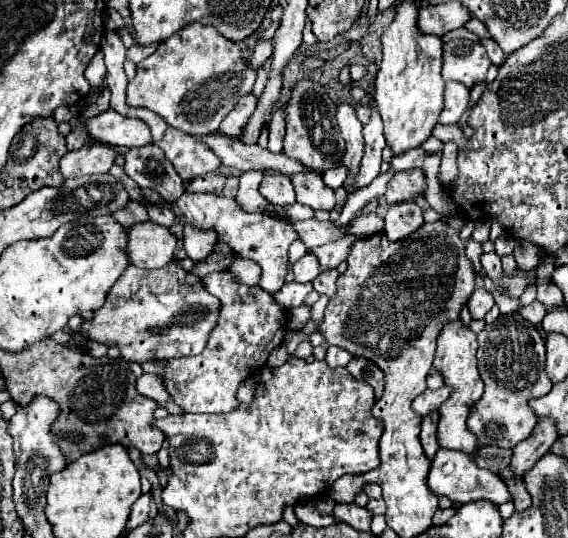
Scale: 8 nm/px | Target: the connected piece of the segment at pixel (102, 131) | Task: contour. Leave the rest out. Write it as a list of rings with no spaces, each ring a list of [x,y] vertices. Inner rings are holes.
[[[107,110],[89,120],[89,134],[105,144],[113,146],[147,146],[151,144],[151,130],[143,120],[121,116],[115,110]]]

